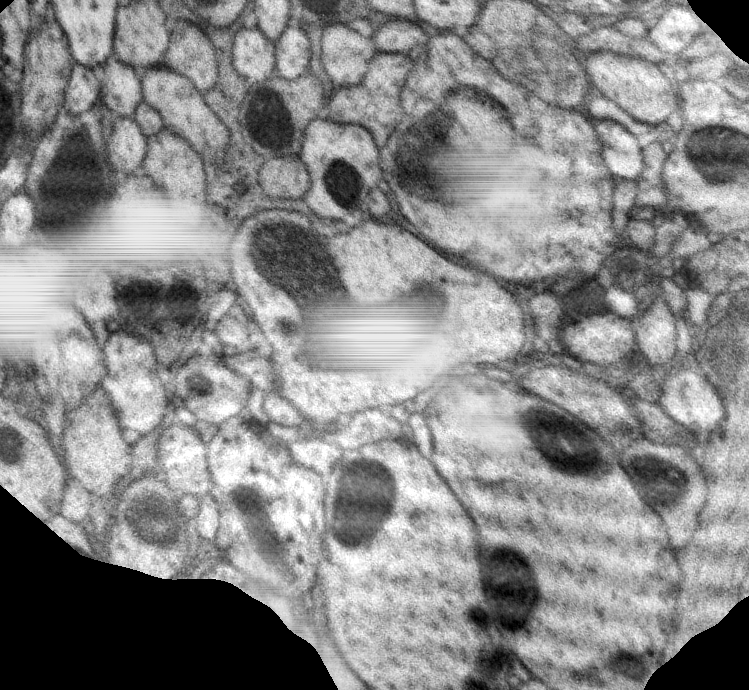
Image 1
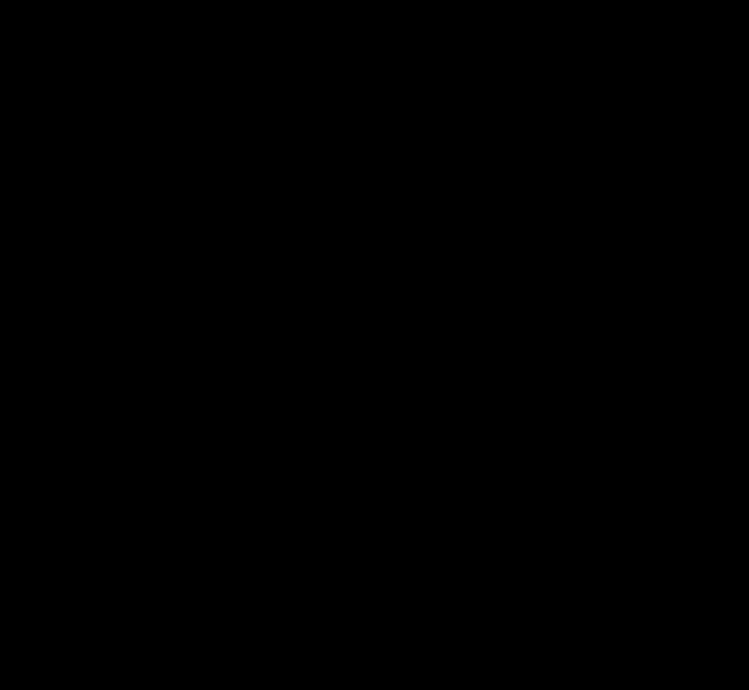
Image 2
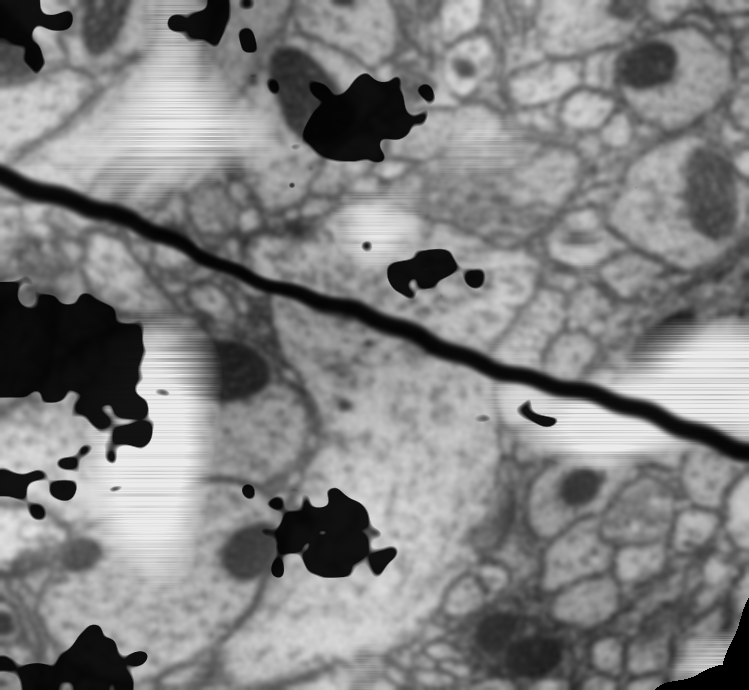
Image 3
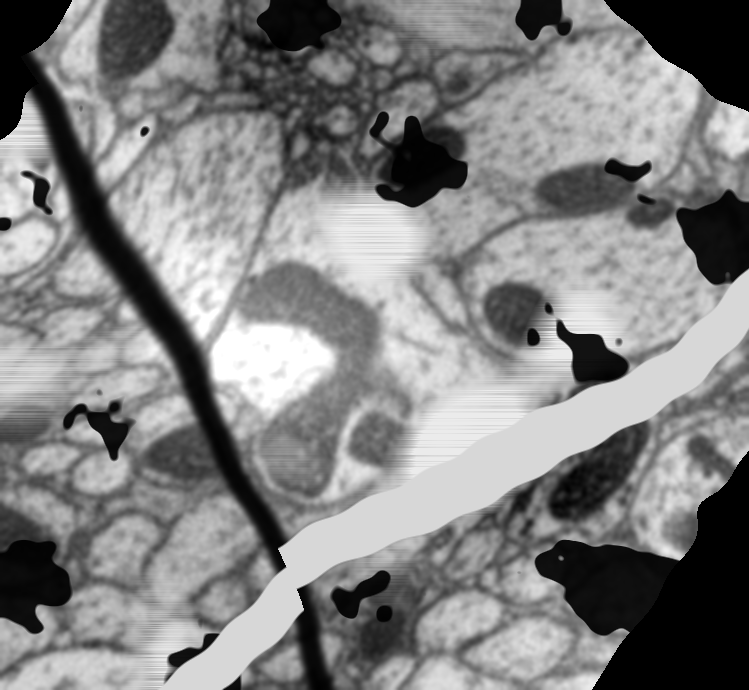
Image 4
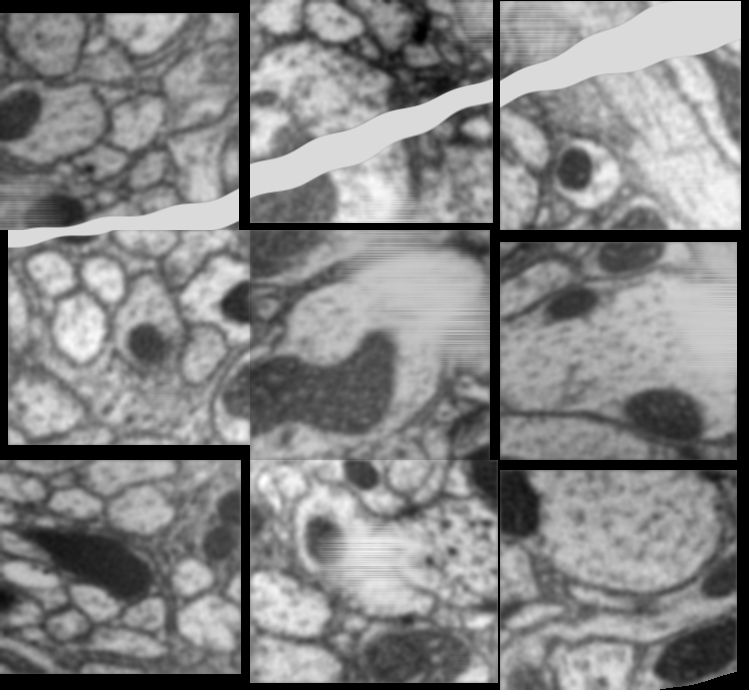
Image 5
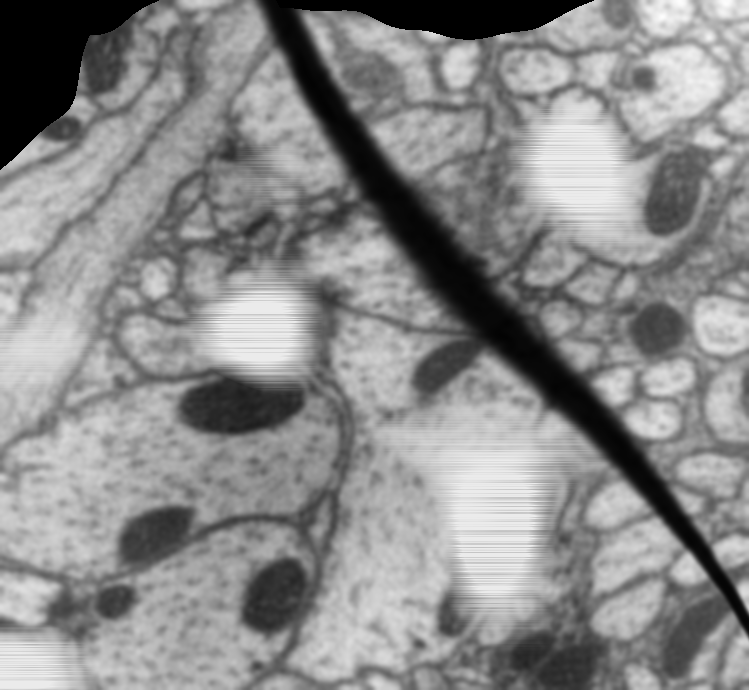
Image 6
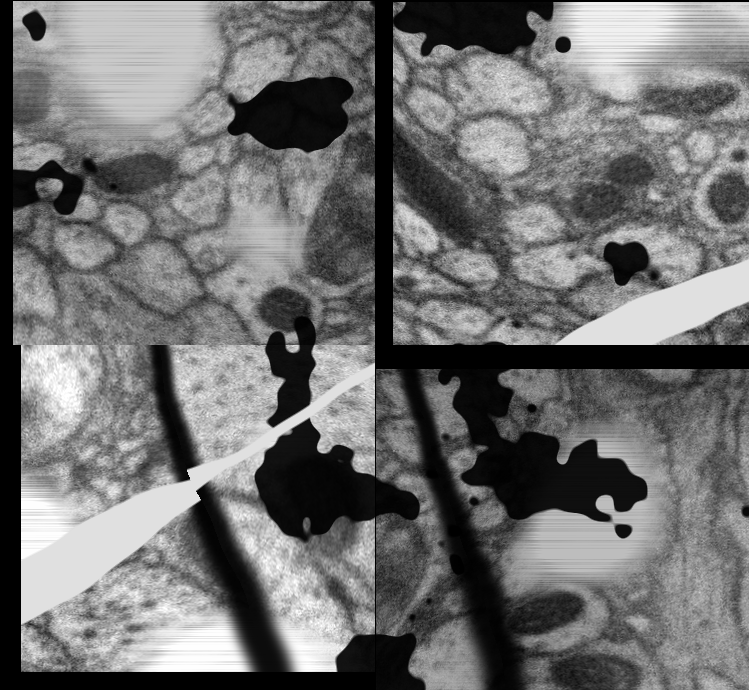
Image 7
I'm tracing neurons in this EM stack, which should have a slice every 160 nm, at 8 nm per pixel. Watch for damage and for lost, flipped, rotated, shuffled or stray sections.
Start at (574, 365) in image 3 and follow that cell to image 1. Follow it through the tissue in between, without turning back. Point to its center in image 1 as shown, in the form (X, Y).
(346, 57)

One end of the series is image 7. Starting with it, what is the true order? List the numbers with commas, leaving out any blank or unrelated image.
7, 5, 1, 4, 6, 3

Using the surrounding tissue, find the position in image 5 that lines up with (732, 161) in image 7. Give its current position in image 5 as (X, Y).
(312, 480)

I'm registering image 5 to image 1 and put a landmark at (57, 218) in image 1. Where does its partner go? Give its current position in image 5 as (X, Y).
(130, 584)

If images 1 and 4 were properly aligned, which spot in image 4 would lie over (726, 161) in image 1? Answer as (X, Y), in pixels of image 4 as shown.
(142, 19)

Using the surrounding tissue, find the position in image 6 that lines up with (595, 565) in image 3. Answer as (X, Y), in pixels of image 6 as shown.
(628, 585)

